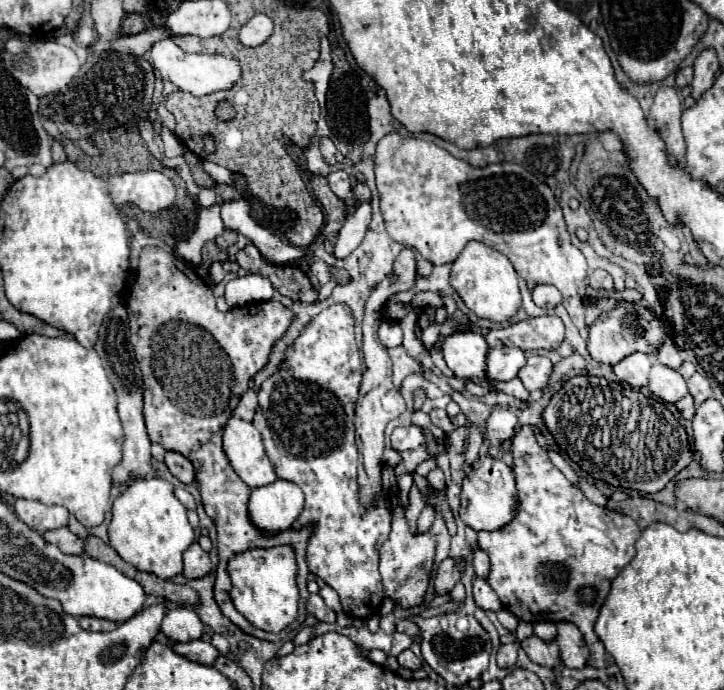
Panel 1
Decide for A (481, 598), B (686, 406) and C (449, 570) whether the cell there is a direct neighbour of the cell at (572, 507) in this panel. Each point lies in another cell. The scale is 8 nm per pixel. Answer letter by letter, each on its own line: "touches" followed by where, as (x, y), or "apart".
A: touches (494, 591)
B: apart
C: apart

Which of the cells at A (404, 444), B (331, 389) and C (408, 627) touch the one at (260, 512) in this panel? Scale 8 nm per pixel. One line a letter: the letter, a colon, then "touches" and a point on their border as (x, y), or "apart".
A: apart
B: touches (303, 496)
C: apart

